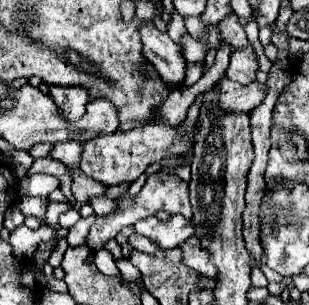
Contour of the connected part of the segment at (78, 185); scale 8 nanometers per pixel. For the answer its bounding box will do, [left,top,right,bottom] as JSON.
[72,168,108,208]

